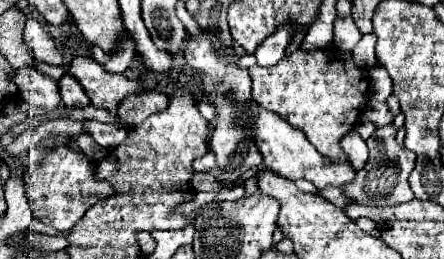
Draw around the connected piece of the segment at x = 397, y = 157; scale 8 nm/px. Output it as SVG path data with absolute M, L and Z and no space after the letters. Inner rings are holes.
M393 125L377 129L369 139L369 159L361 171L357 171L355 179L349 185L343 185L343 193L357 205L371 205L371 207L389 207L399 205L415 199L409 187L409 173L415 169L415 153L397 145Z

